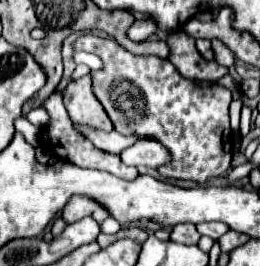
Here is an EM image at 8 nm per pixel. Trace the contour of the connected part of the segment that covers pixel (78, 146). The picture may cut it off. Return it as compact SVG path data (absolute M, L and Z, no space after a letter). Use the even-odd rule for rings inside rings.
M56 90L56 94L50 94L50 98L46 98L46 102L42 104L42 108L48 112L50 120L48 124L40 130L40 146L52 154L52 156L58 156L60 160L68 160L76 166L82 166L82 168L94 168L94 170L106 170L118 178L124 178L124 180L132 180L138 176L138 170L136 168L130 168L126 166L120 156L116 154L110 154L110 152L104 152L104 150L98 150L84 134L78 134L78 130L74 128L72 120L68 118L66 114L66 108L62 104L62 92Z

